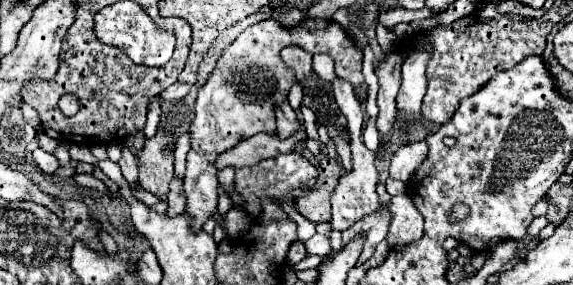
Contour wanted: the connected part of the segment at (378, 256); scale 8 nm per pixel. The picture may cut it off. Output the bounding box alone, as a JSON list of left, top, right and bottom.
[363,240,389,268]

